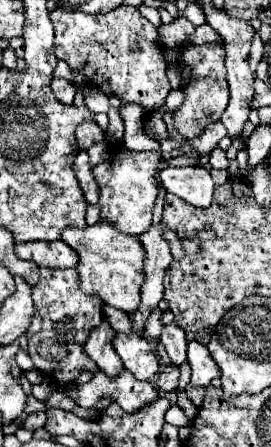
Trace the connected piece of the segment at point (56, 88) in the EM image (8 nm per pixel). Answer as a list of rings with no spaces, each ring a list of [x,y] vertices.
[[[54,79],[52,91],[54,91],[56,99],[60,99],[62,103],[68,103],[68,105],[74,101],[74,95],[76,95],[76,87],[66,79]]]

